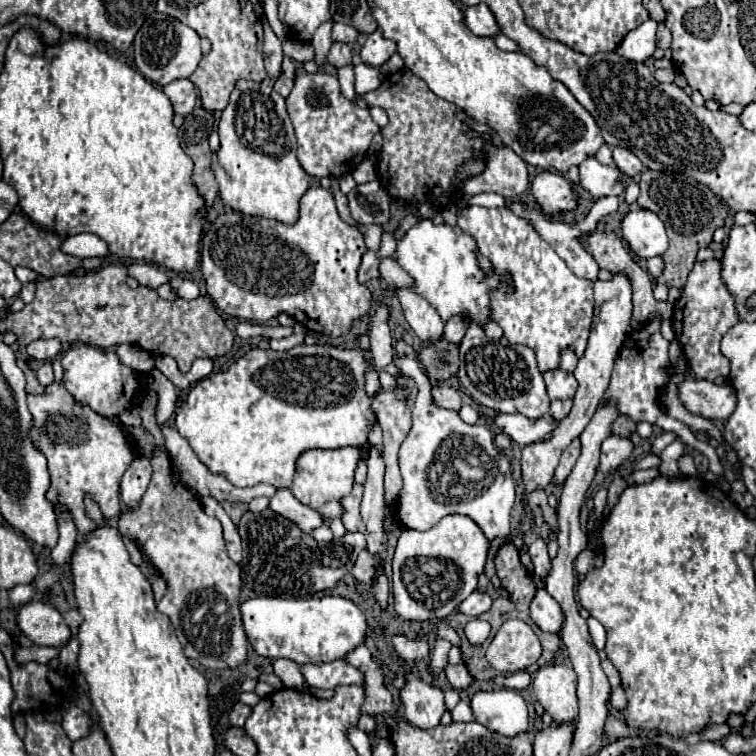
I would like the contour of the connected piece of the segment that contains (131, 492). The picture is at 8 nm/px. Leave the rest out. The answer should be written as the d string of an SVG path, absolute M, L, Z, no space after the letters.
M137 457L129 471L125 471L121 479L121 501L127 509L137 509L141 503L141 495L145 495L145 487L153 475L151 463L147 457Z

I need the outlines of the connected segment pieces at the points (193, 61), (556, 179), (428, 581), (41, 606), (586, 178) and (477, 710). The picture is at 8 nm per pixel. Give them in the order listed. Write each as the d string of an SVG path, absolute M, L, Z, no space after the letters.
M153 13L145 19L145 23L141 25L141 29L135 35L133 55L135 55L135 65L143 73L143 77L165 87L171 81L187 79L197 69L197 65L201 61L199 35L171 15Z
M543 171L531 181L531 193L547 217L561 217L577 209L577 197L567 177L561 173Z
M447 515L423 533L405 529L393 557L395 613L407 621L445 621L477 589L477 577L485 569L487 547L489 541L483 531L465 515Z
M31 601L31 603L19 605L15 615L17 615L21 633L27 639L31 639L35 645L63 647L71 637L71 631L63 623L63 617L49 603Z
M587 157L579 165L581 187L587 189L595 199L605 195L621 195L627 187L627 177L623 175L623 189L621 189L621 171L617 167L601 165L595 157Z
M477 691L471 697L471 709L477 723L501 735L513 737L527 731L527 705L519 691Z

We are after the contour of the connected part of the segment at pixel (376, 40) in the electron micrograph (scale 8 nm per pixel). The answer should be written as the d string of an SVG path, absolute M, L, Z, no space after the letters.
M377 29L375 33L371 33L361 49L361 59L367 65L373 67L381 67L393 53L397 51L397 43L393 43L393 39L385 39L381 29Z

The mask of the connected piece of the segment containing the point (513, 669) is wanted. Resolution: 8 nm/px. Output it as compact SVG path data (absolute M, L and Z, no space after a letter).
M509 619L495 633L487 647L487 661L501 673L517 673L537 663L541 657L541 643L533 629L519 621Z

